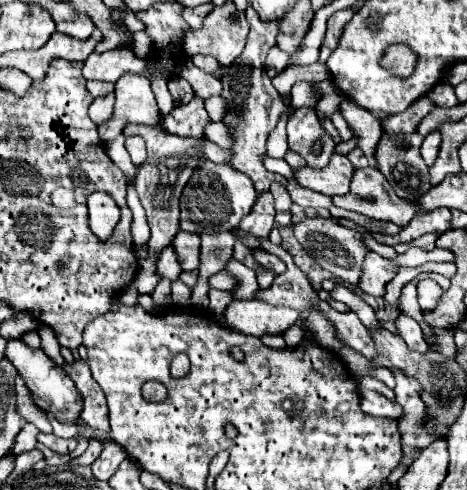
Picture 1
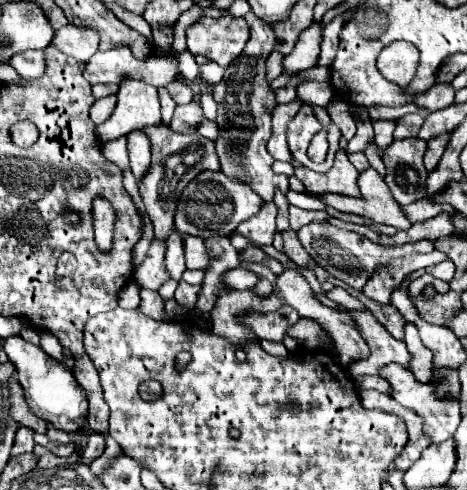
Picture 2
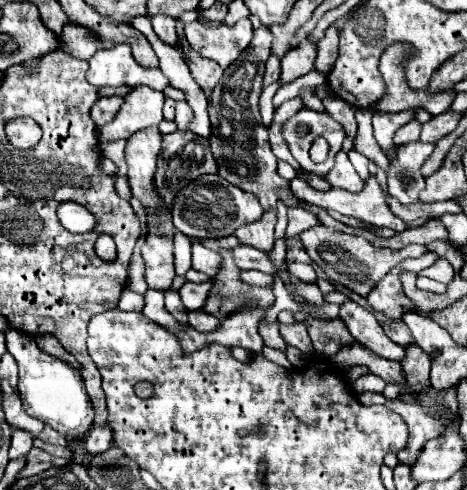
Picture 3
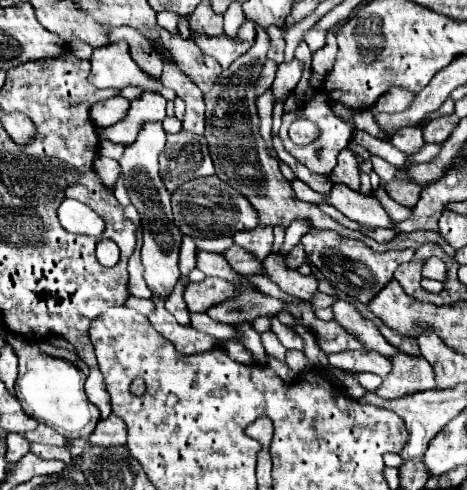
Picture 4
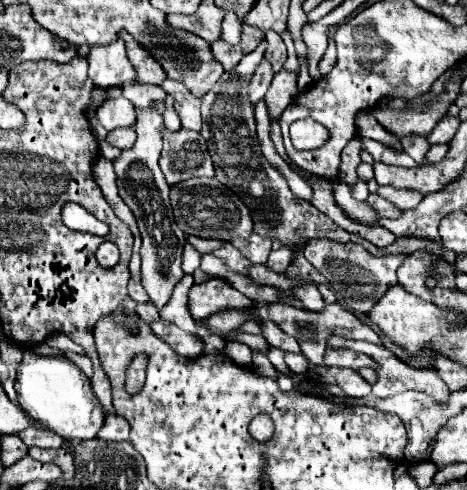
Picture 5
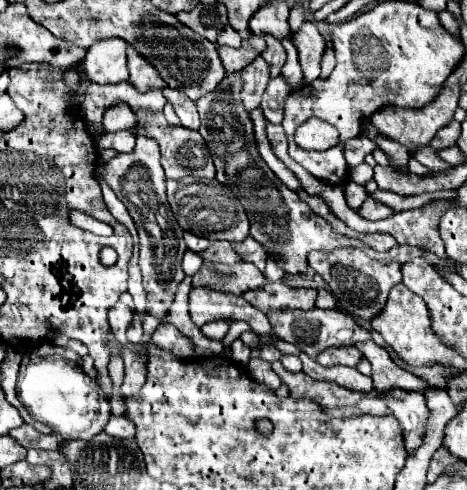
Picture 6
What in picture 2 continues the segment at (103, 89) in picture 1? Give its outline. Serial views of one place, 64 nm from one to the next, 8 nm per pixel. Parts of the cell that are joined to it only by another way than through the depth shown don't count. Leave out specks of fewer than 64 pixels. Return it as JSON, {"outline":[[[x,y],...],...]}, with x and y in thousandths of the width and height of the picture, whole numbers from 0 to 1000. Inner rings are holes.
{"outline":[[[206,171],[197,176],[197,192],[206,202],[233,196],[238,192],[248,194],[255,176],[248,171]]]}

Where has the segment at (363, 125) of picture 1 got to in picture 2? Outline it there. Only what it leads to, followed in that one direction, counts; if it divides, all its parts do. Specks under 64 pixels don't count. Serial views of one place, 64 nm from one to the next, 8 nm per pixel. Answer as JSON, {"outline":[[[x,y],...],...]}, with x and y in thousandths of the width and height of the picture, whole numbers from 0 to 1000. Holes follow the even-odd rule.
{"outline":[[[797,286],[797,294],[788,294],[788,298],[784,298],[779,314],[784,314],[792,341],[801,343],[803,347],[809,347],[809,353],[818,361],[824,361],[827,343],[814,318],[814,302],[805,298],[805,290],[801,290],[801,286]]]}

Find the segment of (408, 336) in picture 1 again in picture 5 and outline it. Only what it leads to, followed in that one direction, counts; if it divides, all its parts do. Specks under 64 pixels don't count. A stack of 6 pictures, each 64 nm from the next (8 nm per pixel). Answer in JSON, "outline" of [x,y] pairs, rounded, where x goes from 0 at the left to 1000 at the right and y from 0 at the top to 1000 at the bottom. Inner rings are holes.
{"outline":[[[711,682],[702,690],[702,710],[749,710],[749,714],[762,714],[762,718],[779,718],[788,727],[797,727],[814,751],[809,751],[809,780],[797,788],[797,804],[809,808],[809,812],[827,812],[827,808],[844,808],[844,804],[857,804],[857,800],[869,800],[874,796],[891,796],[912,800],[921,804],[925,812],[934,816],[951,816],[951,808],[959,808],[959,788],[942,776],[942,767],[934,763],[934,755],[925,751],[887,751],[878,743],[869,743],[865,735],[848,731],[835,714],[827,710],[805,710],[801,702],[788,702],[788,698],[762,698],[762,694],[741,694],[732,686],[719,686]]]}

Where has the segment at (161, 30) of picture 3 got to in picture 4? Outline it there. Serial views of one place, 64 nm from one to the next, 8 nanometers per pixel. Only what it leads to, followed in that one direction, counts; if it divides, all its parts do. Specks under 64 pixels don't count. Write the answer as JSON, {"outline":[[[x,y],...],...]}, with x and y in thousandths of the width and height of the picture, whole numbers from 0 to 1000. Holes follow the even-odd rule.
{"outline":[[[343,24],[343,29],[334,33],[334,45],[338,45],[343,57],[351,57],[351,61],[360,61],[368,73],[377,73],[377,53],[381,53],[381,33],[377,33],[377,29],[368,29],[368,24]]]}

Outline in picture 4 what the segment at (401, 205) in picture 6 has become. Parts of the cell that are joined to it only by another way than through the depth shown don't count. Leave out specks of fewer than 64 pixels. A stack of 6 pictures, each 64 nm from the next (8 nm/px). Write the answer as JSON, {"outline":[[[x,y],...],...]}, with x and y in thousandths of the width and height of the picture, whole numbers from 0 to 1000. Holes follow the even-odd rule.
{"outline":[[[844,363],[831,371],[827,392],[861,420],[891,420],[891,408],[899,404],[899,380],[887,371],[865,371],[865,363]]]}

